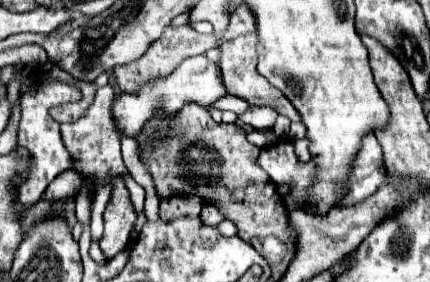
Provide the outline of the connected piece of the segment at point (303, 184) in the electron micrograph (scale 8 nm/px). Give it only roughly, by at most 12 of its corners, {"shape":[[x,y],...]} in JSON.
{"shape":[[292,140],[262,148],[258,164],[272,182],[306,200],[318,172],[298,160]]}

